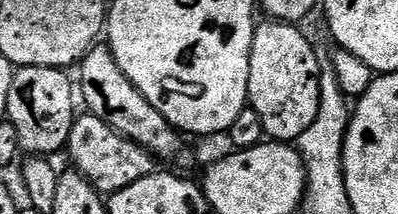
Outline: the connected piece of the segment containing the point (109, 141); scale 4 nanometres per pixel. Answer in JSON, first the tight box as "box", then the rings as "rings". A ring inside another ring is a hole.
{"box":[68,112,156,196],"rings":[[[86,112],[75,117],[74,127],[70,133],[68,155],[73,169],[84,175],[98,189],[98,193],[109,196],[128,188],[128,184],[136,184],[136,180],[144,180],[144,176],[155,173],[156,159],[150,151],[130,138],[116,132],[104,120]]]}

